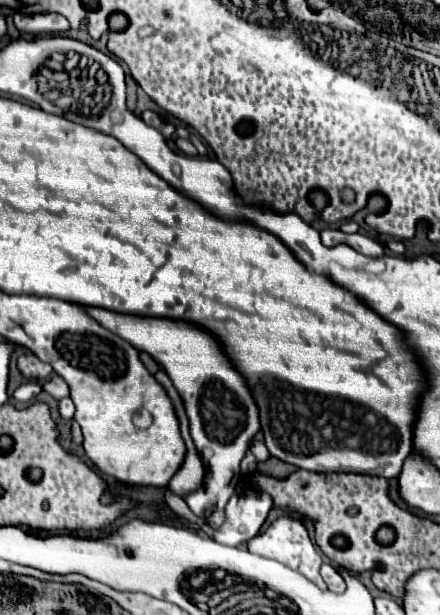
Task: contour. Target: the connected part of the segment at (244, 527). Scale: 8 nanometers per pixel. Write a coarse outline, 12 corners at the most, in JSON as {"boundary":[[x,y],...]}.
{"boundary":[[258,489],[234,493],[214,531],[240,547],[260,531],[272,499]]}

